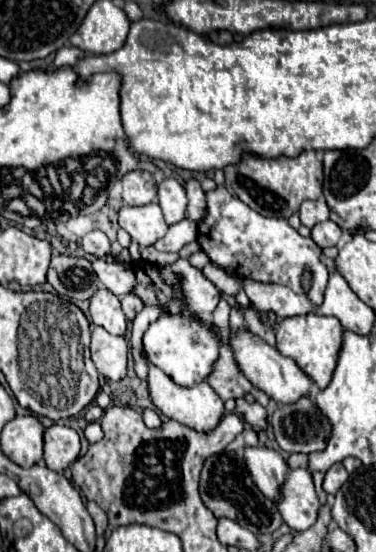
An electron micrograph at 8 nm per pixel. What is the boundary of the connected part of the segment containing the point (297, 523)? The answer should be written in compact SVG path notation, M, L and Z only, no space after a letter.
M303 468L291 470L281 488L281 500L277 502L285 524L291 530L307 530L315 524L319 506L321 504L315 492L311 472Z

